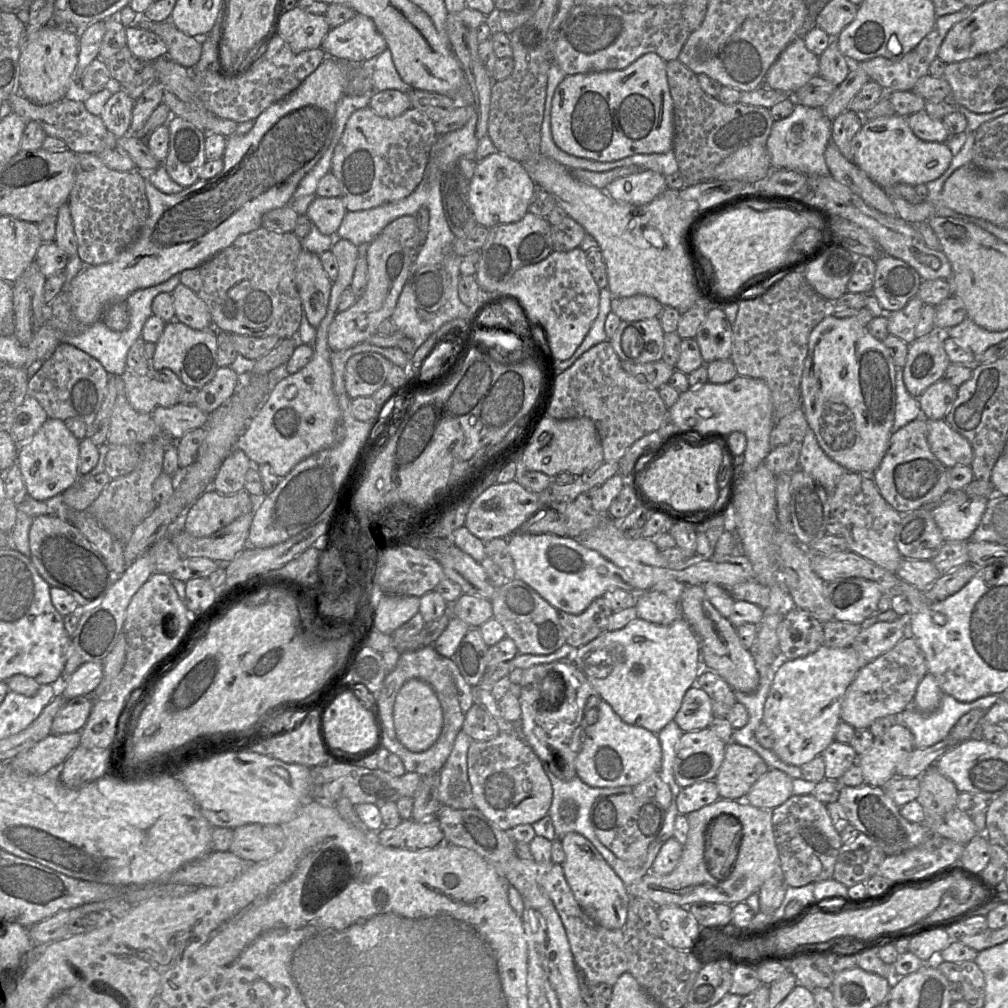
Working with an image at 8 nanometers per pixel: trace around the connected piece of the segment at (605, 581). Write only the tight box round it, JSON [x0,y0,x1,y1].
[507,533,642,615]

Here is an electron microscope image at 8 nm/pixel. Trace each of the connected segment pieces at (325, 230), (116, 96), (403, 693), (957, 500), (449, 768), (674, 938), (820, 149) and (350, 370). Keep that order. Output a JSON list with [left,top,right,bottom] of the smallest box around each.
[[305,196,346,236],[100,89,135,138],[393,678,443,752],[931,491,988,541],[438,730,475,809],[657,905,703,950],[766,103,832,175],[344,352,392,399]]

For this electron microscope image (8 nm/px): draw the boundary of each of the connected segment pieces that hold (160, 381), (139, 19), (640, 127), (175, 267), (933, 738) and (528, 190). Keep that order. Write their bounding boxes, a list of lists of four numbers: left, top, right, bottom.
[[120,366,184,415],[128,13,201,69],[551,53,673,162],[69,57,348,326],[896,693,1001,749],[468,152,535,229]]

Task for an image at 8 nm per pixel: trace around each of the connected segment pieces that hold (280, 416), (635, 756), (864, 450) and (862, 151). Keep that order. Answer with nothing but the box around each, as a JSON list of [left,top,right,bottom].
[[236,238,358,477],[576,700,662,788],[800,315,896,475],[852,114,953,188]]

